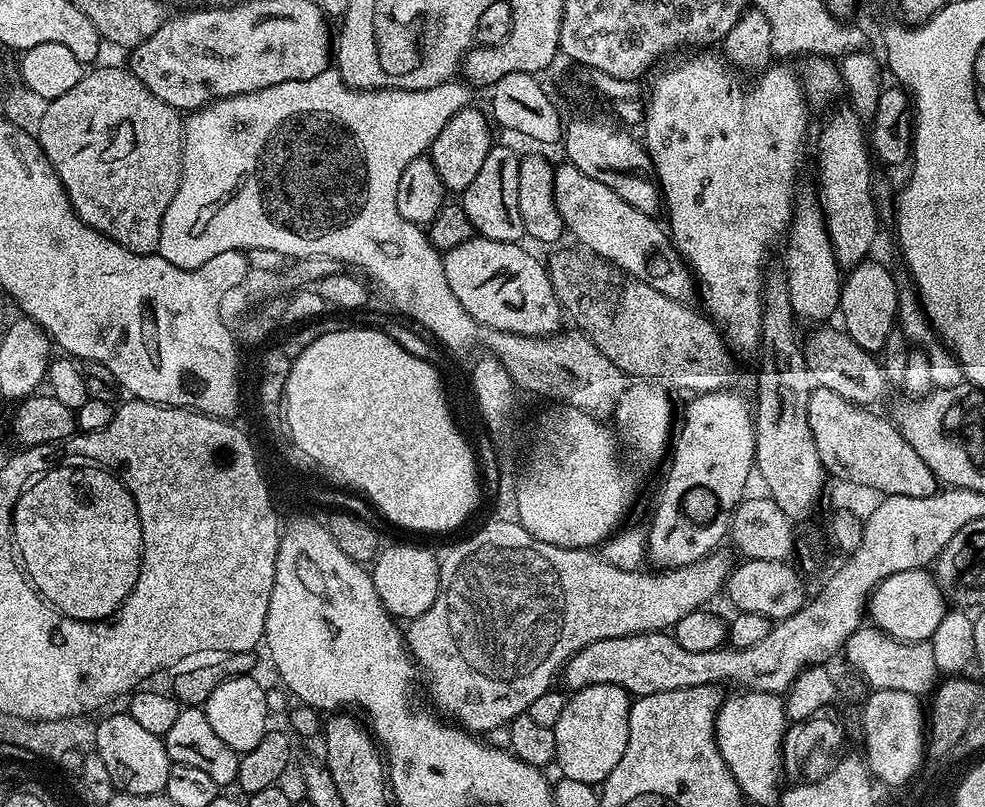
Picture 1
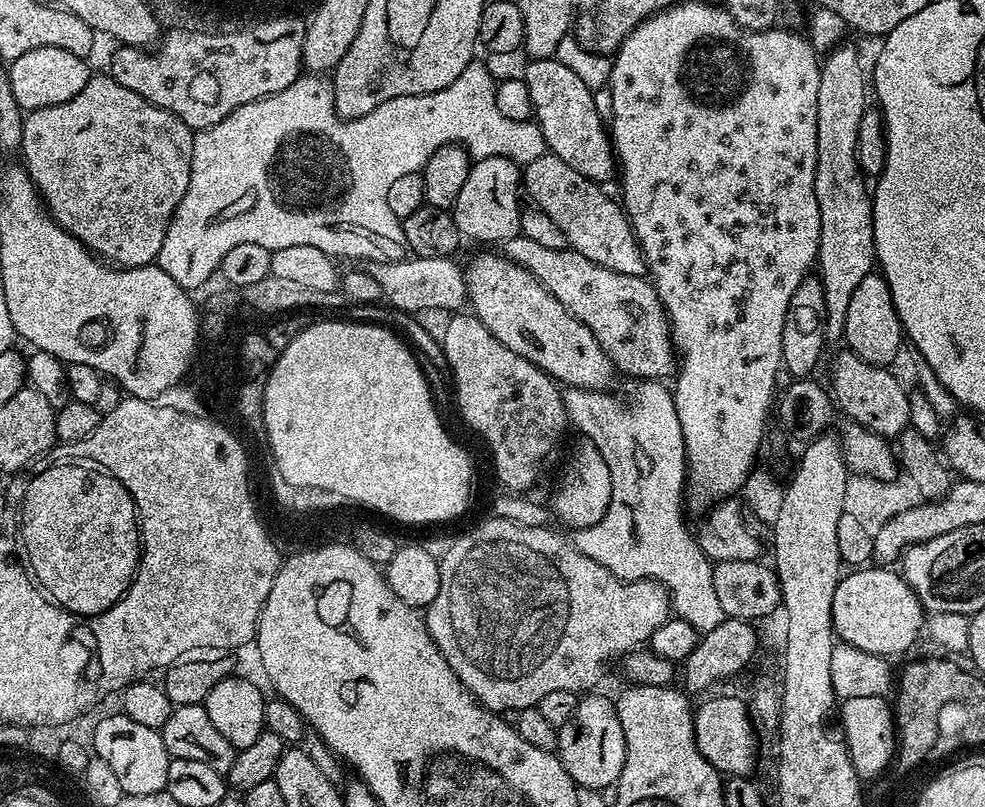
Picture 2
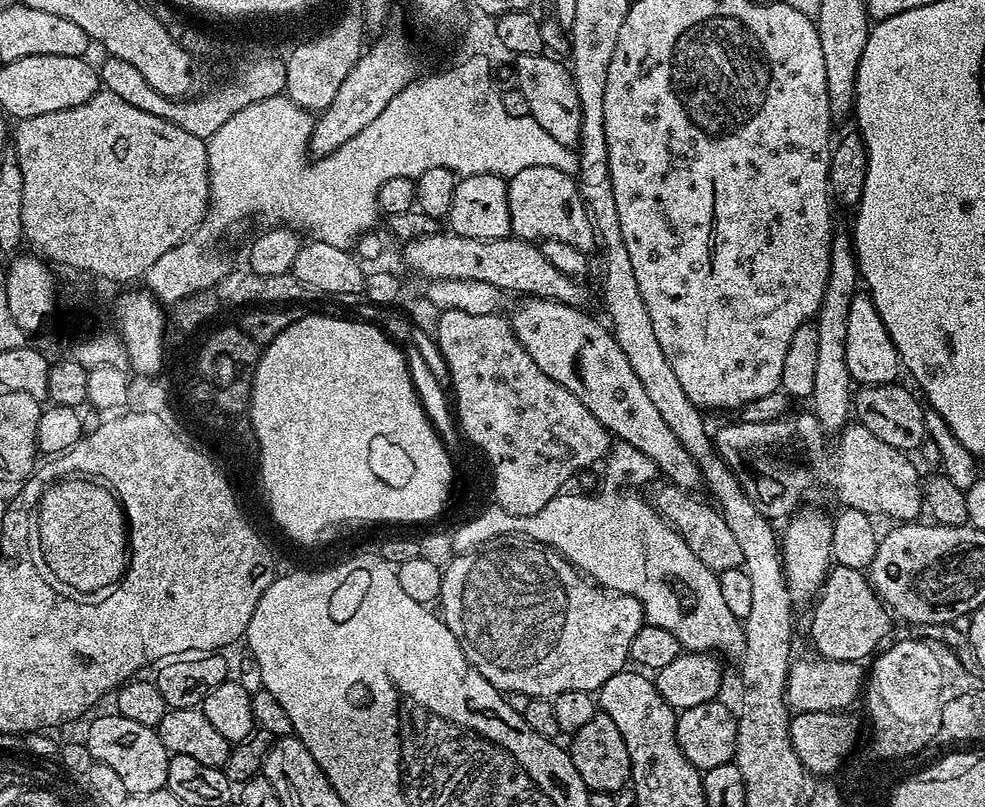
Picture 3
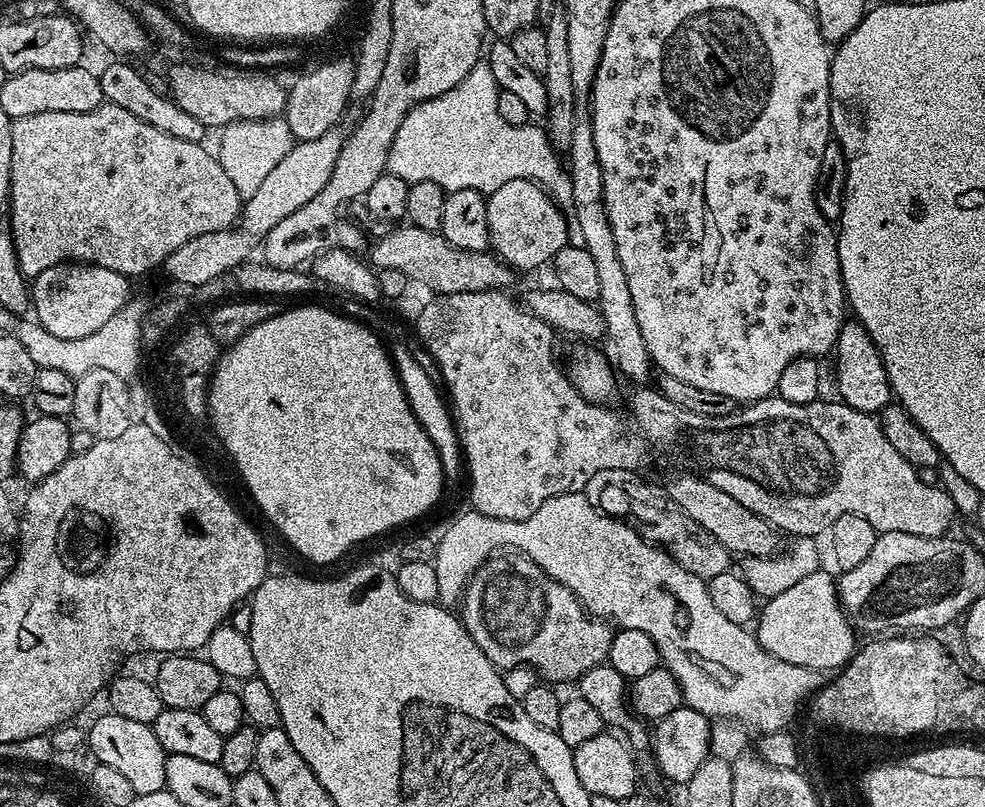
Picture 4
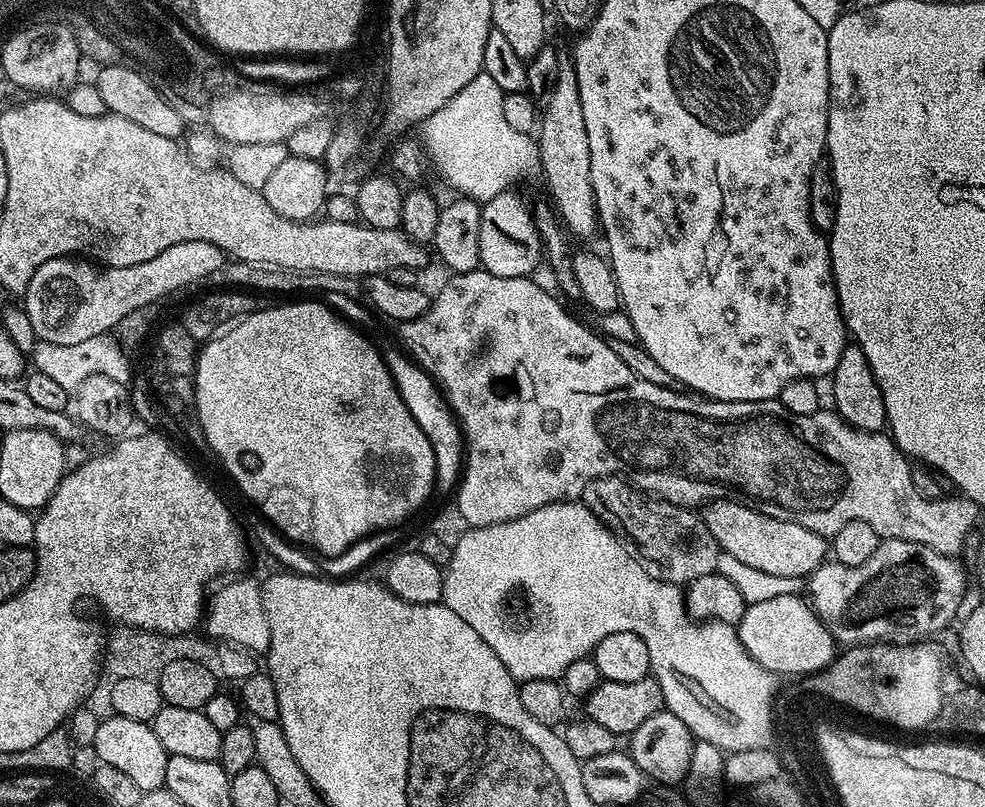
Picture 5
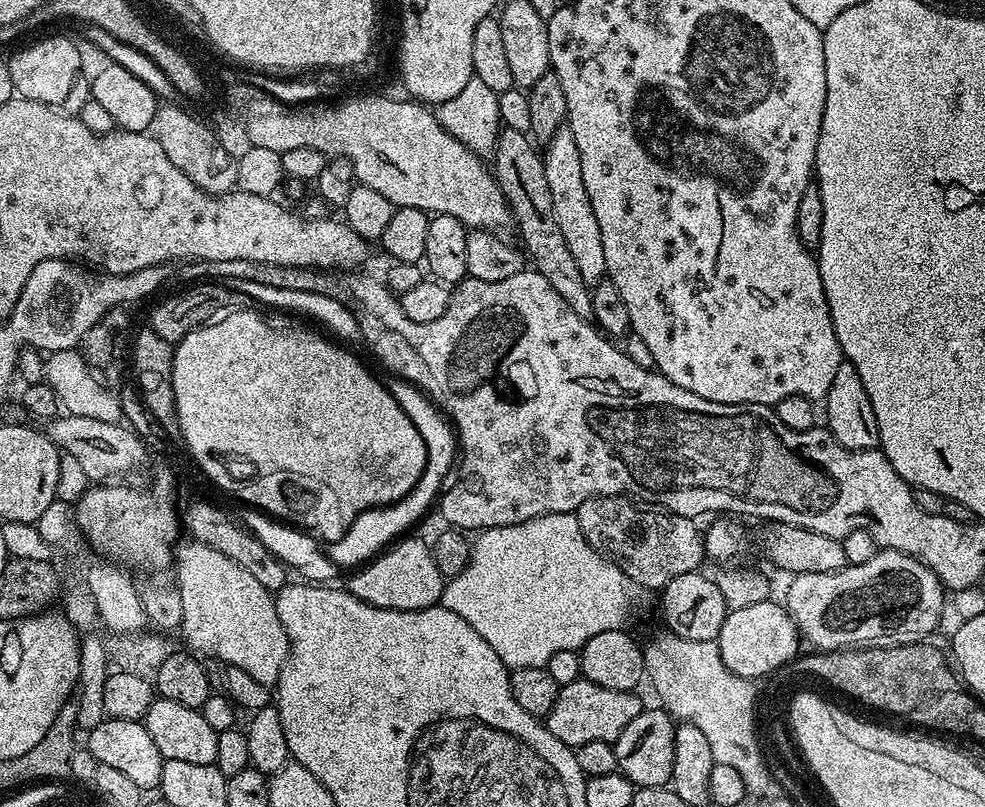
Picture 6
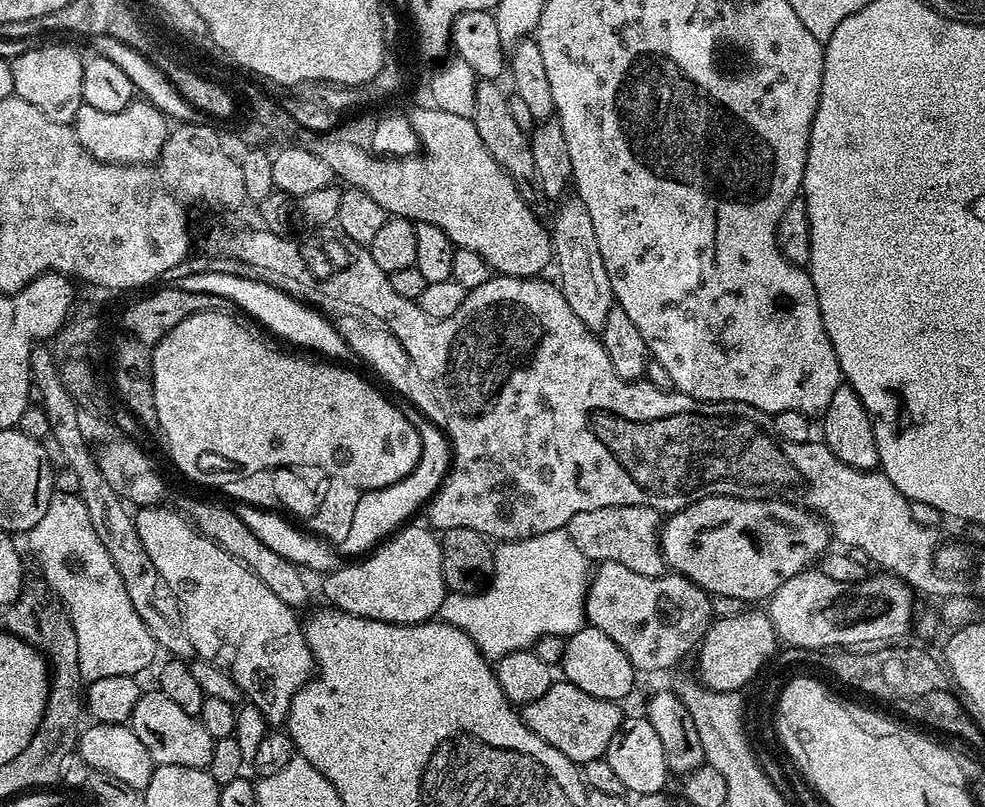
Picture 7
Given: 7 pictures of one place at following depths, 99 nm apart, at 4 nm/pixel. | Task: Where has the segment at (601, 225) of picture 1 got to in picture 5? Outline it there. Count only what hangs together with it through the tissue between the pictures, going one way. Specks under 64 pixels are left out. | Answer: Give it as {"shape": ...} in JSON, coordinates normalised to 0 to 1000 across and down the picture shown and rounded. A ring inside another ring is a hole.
{"shape":[[[524,235],[490,249],[485,280],[485,315],[487,332],[506,344],[539,343],[540,336],[550,327],[548,292],[543,283],[541,259],[532,254]]]}

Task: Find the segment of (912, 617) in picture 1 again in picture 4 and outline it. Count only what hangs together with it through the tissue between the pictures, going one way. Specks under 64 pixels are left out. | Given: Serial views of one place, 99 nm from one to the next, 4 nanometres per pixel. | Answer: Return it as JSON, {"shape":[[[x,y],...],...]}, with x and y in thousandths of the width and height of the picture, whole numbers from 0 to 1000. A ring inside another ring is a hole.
{"shape":[[[829,706],[802,726],[802,731],[794,731],[794,736],[783,740],[777,747],[780,750],[771,755],[765,787],[778,807],[794,815],[794,820],[829,830],[852,830],[865,817],[871,803],[870,784],[853,750],[851,724],[845,714],[844,708]]]}

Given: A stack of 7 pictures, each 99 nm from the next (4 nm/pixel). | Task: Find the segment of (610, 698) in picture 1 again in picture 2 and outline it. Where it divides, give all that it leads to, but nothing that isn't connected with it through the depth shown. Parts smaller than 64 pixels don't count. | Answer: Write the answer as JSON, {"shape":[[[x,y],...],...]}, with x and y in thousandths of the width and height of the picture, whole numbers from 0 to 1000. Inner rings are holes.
{"shape":[[[605,860],[586,866],[579,895],[575,895],[566,905],[564,932],[571,949],[575,949],[579,964],[586,974],[617,979],[624,973],[634,953],[636,914],[631,910],[631,895],[627,895],[624,871],[613,862],[601,861]]]}

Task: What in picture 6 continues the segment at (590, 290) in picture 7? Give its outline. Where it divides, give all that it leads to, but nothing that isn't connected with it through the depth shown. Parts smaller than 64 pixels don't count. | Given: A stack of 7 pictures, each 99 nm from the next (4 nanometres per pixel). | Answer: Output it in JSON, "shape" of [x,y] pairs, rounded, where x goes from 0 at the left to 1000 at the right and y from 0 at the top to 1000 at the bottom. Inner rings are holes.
{"shape":[[[574,156],[568,159],[554,175],[553,183],[556,185],[551,185],[550,195],[568,284],[571,285],[591,344],[598,354],[604,354],[614,346],[617,331],[615,315],[611,310],[611,285],[607,285],[607,270],[603,270],[603,255],[599,255],[599,240],[595,240],[595,226],[591,226],[591,196],[587,191],[587,176],[583,176],[583,166]]]}

